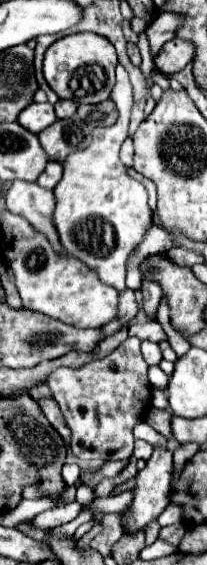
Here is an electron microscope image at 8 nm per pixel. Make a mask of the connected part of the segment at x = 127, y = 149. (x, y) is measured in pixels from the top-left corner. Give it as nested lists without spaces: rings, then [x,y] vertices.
[[[128,137],[128,139],[122,143],[120,149],[120,160],[126,165],[126,167],[132,165],[132,155],[134,155],[133,141]]]

